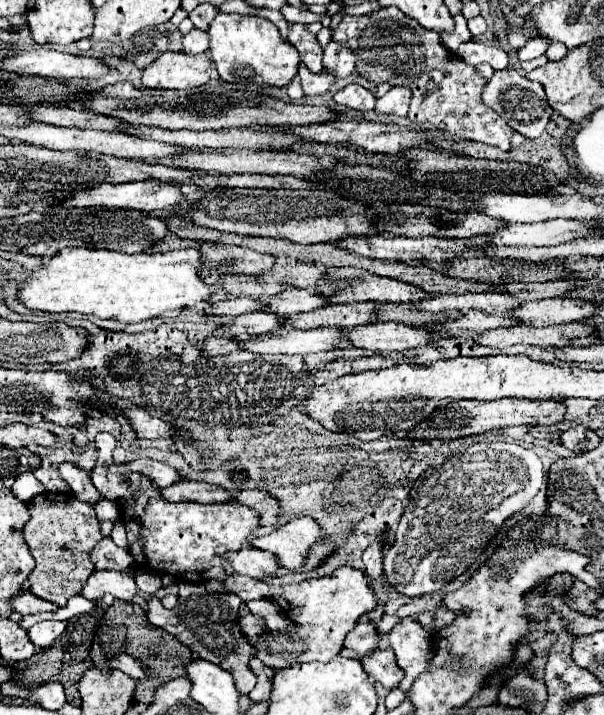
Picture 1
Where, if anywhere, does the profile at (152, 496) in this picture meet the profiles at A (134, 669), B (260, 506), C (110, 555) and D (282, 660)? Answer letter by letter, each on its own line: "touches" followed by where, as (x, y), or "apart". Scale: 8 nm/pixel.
A: apart
B: touches (248, 507)
C: touches (132, 559)
D: touches (216, 579)

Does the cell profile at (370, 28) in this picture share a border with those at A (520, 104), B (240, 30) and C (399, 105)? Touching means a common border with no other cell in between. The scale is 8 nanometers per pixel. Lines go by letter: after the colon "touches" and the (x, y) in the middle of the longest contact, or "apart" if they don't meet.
A: touches (494, 110)
B: apart
C: touches (410, 96)

